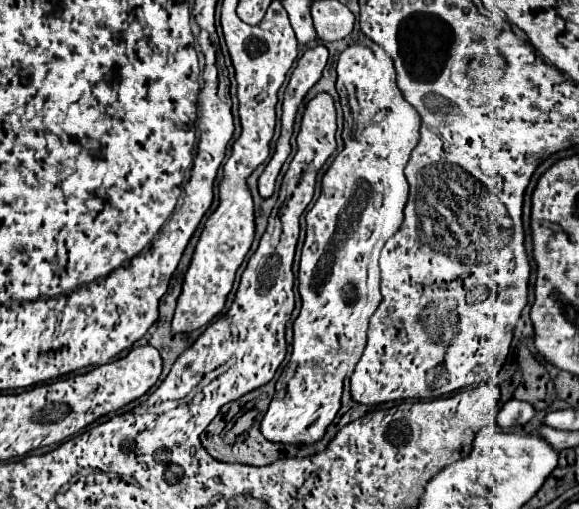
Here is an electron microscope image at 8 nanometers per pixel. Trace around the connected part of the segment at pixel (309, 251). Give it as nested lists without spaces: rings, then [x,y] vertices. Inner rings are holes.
[[[363,45],[347,47],[337,61],[337,93],[341,97],[341,107],[345,113],[345,125],[341,135],[345,147],[327,169],[323,177],[319,201],[307,213],[307,237],[305,237],[301,267],[299,267],[299,289],[301,289],[303,307],[299,317],[293,323],[293,331],[295,331],[293,353],[287,369],[281,373],[281,379],[277,381],[273,401],[269,403],[269,409],[261,421],[261,433],[267,439],[277,443],[299,445],[299,443],[319,441],[327,425],[335,419],[341,407],[343,379],[349,372],[353,373],[361,358],[367,343],[369,317],[381,303],[379,265],[377,265],[377,259],[371,259],[371,265],[369,265],[371,253],[375,247],[380,246],[379,244],[385,244],[385,241],[403,223],[403,207],[407,201],[407,181],[403,175],[403,167],[407,161],[405,151],[413,149],[419,141],[419,113],[403,99],[395,83],[395,69],[391,59],[385,65],[373,55],[369,47],[363,47]],[[349,87],[355,87],[355,99],[357,99],[355,111],[349,103]]]

